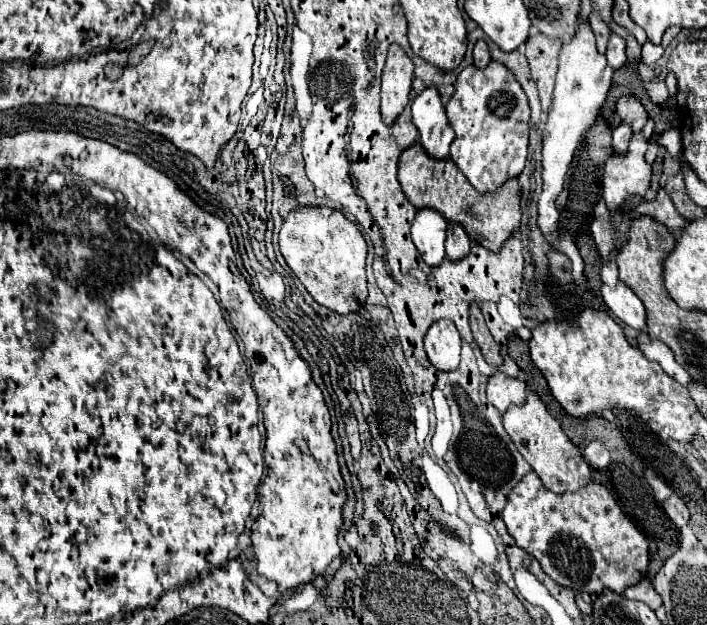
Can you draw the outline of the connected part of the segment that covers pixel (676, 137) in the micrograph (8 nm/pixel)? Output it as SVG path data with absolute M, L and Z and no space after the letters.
M665 130L661 132L659 136L651 138L649 140L649 148L647 148L647 162L653 162L655 156L657 156L657 150L659 146L663 146L669 154L681 154L683 152L683 146L681 146L681 132L679 130Z

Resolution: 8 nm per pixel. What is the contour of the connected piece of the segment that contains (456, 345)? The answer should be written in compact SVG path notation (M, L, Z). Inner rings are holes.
M437 320L429 326L425 334L425 352L429 362L441 370L451 372L459 368L459 352L461 352L461 336L451 320Z

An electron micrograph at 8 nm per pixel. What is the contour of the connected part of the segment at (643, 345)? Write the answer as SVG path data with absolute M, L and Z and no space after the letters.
M641 334L639 336L639 348L641 352L649 358L649 360L655 360L657 364L661 364L661 368L671 376L675 378L677 382L681 382L683 386L689 386L691 384L691 376L681 368L681 364L675 362L673 358L673 352L669 352L663 342L653 342L649 340L647 334Z

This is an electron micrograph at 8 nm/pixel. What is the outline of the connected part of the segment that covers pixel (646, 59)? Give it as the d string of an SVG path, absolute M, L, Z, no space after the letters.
M649 40L643 44L641 51L641 62L643 62L643 64L651 66L651 64L655 64L661 56L663 56L663 46L655 46L655 44L651 44Z

